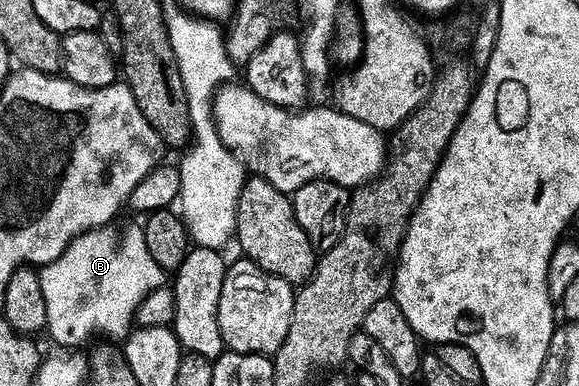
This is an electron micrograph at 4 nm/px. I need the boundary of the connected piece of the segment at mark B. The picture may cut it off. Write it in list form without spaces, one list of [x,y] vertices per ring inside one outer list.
[[[139,225],[130,227],[119,244],[110,230],[103,228],[88,231],[75,239],[60,259],[43,267],[39,275],[47,306],[48,334],[58,345],[66,347],[66,350],[82,348],[80,346],[84,345],[95,331],[110,333],[114,338],[112,340],[116,342],[127,341],[140,306],[166,284],[166,272],[158,267],[147,251],[144,230]]]

